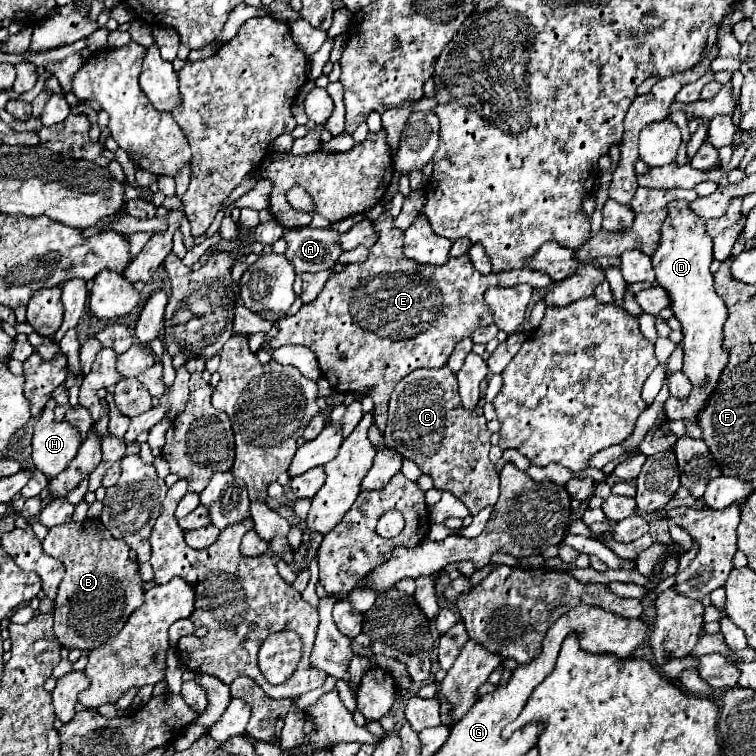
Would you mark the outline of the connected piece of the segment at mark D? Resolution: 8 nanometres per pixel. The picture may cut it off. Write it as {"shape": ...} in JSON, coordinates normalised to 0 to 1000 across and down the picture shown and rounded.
{"shape":[[[896,265],[882,270],[885,288],[877,294],[872,328],[861,339],[864,357],[869,362],[869,376],[882,384],[888,397],[888,410],[893,421],[901,426],[903,439],[903,489],[914,503],[914,521],[906,529],[885,526],[880,532],[885,556],[922,556],[925,545],[933,540],[940,526],[946,508],[951,505],[954,492],[962,484],[964,466],[956,458],[956,429],[962,423],[962,407],[956,397],[948,392],[943,378],[943,362],[938,349],[943,347],[943,317],[933,310],[933,291],[917,286],[911,278],[911,267]]]}

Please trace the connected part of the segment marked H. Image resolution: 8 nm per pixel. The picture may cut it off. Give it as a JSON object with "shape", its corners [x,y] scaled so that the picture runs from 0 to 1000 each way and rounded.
{"shape":[[[73,529],[62,532],[44,566],[44,614],[62,632],[81,627],[99,606],[107,579],[94,558],[75,558],[70,550]]]}

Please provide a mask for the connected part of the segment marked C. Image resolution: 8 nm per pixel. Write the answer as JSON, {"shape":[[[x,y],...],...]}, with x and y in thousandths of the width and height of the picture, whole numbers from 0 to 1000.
{"shape":[[[591,484],[581,489],[549,489],[522,511],[515,529],[515,556],[507,579],[512,593],[520,593],[533,606],[554,614],[560,627],[573,632],[578,648],[597,651],[620,672],[626,683],[634,680],[642,669],[655,669],[660,659],[660,627],[655,614],[647,608],[649,571],[644,569],[644,557],[636,538],[627,542],[612,540],[604,519],[604,500]]]}

